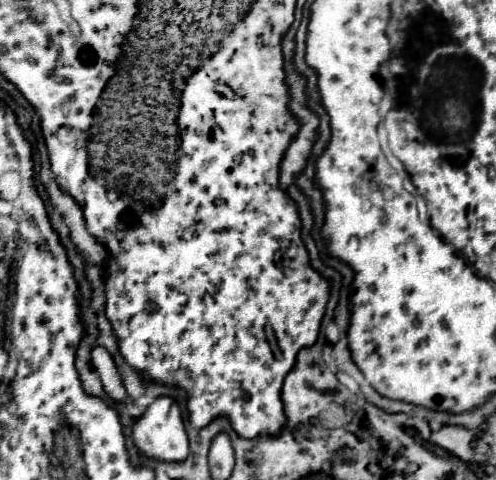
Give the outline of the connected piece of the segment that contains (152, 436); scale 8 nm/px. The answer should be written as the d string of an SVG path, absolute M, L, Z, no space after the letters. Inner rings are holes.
M158 397L140 417L132 423L132 439L138 451L156 461L184 461L188 457L188 435L182 425L180 407L172 397Z

